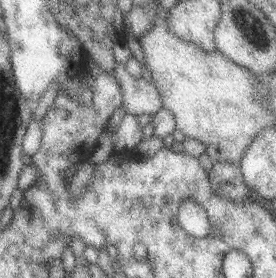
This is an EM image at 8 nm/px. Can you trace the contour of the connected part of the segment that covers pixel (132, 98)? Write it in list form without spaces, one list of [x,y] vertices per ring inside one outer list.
[[[118,64],[113,72],[122,98],[120,106],[123,106],[125,113],[136,117],[140,114],[151,116],[156,110],[162,108],[158,90],[151,82],[145,81],[142,77],[131,77],[123,66]]]

